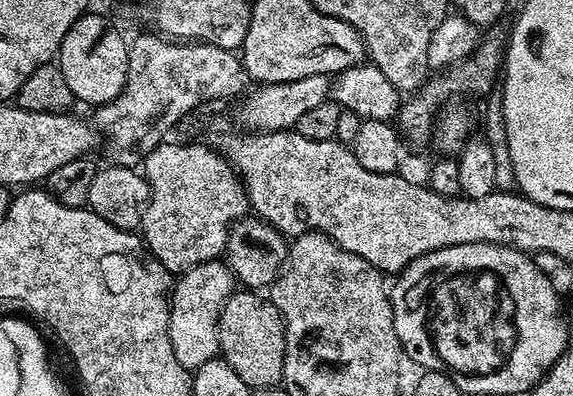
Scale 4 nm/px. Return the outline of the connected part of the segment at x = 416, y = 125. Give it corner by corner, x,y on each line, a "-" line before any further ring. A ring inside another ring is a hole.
482,38
467,59
430,74
425,84
418,91
412,92
397,109
395,126
402,140
408,146
410,143
417,151
423,150
425,146
428,148
431,143
433,124
439,113
437,103
443,102
448,95
453,95
456,91
466,91
469,95
479,95
479,97
487,96
493,87
498,86
502,78
505,48
506,44
502,40
500,43
497,39

